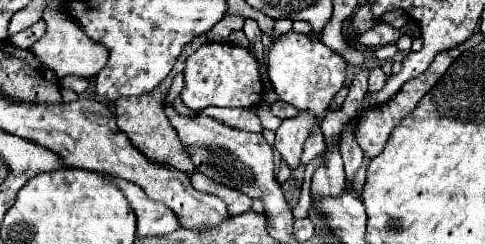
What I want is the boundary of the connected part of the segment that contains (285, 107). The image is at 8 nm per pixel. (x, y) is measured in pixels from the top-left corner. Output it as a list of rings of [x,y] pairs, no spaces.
[[[276,102],[276,104],[272,104],[270,108],[272,108],[272,114],[274,114],[274,116],[280,116],[282,120],[298,116],[298,110],[296,110],[296,108],[292,108],[292,106],[290,106],[290,104],[286,104],[286,102]]]

